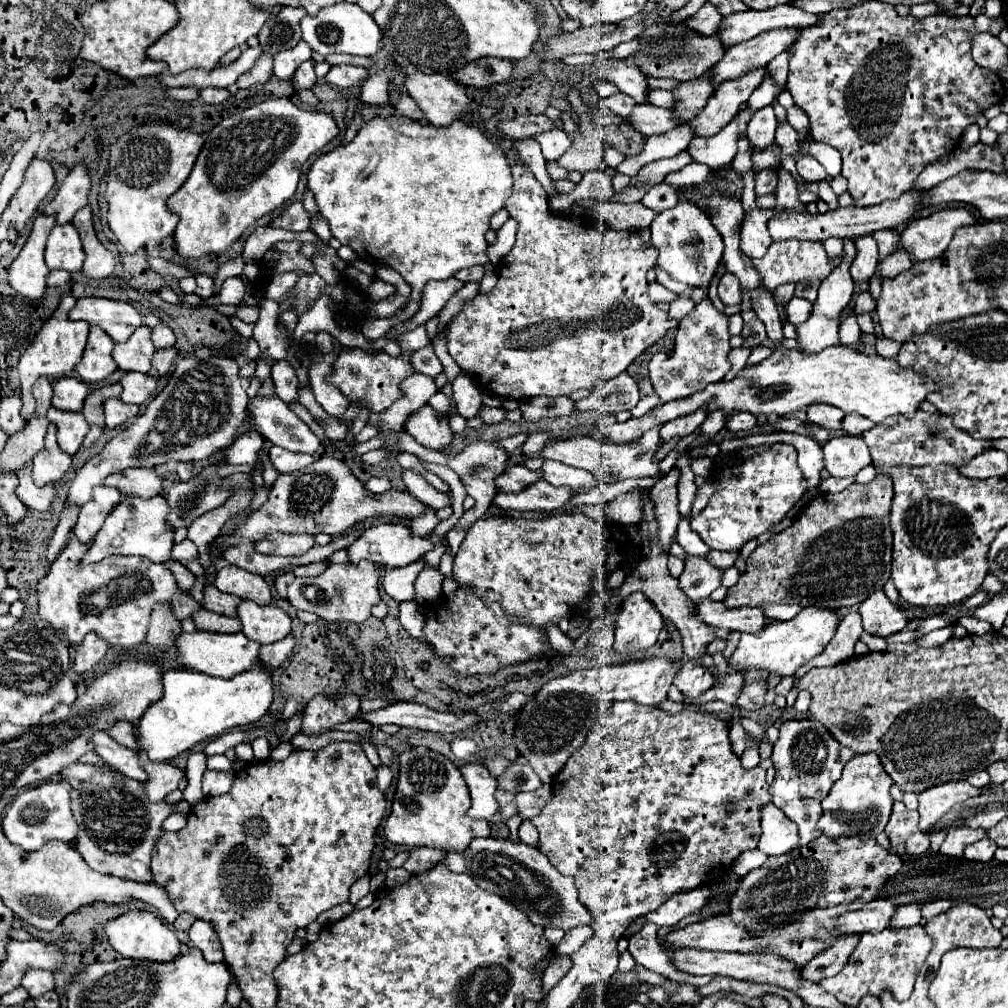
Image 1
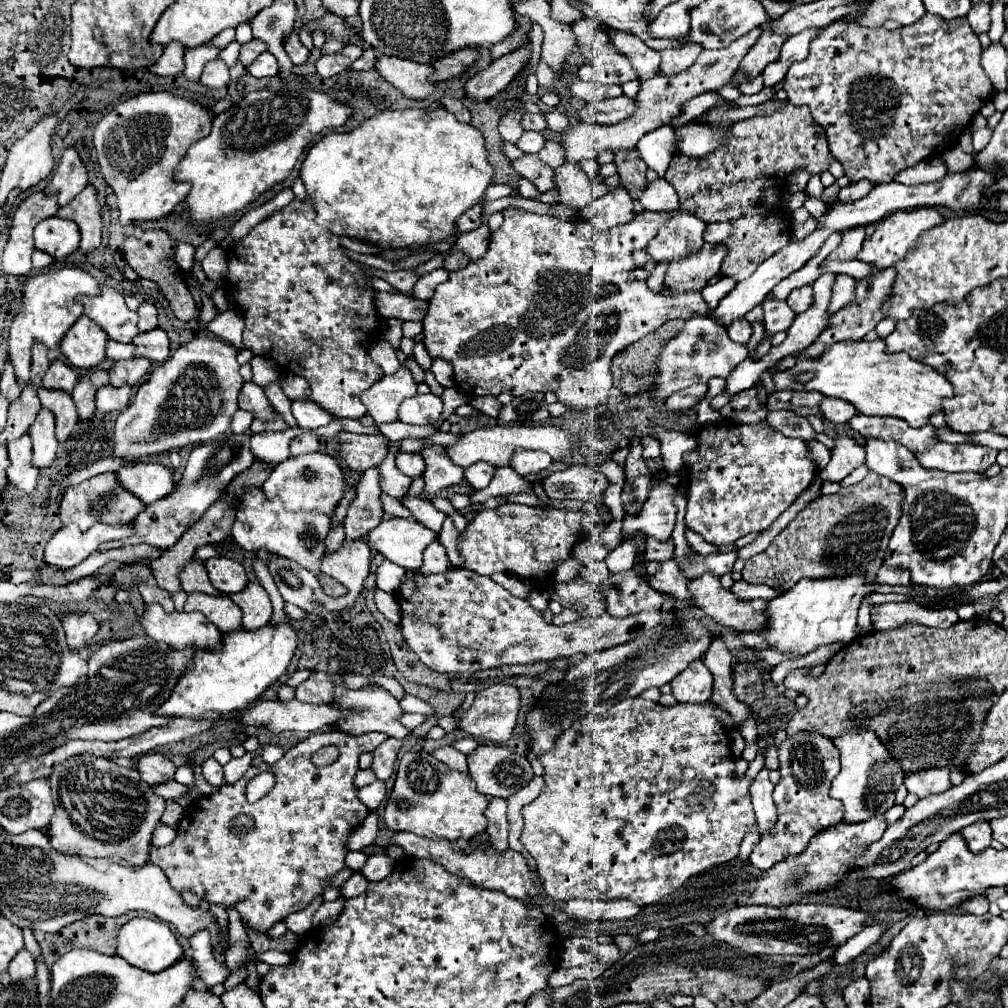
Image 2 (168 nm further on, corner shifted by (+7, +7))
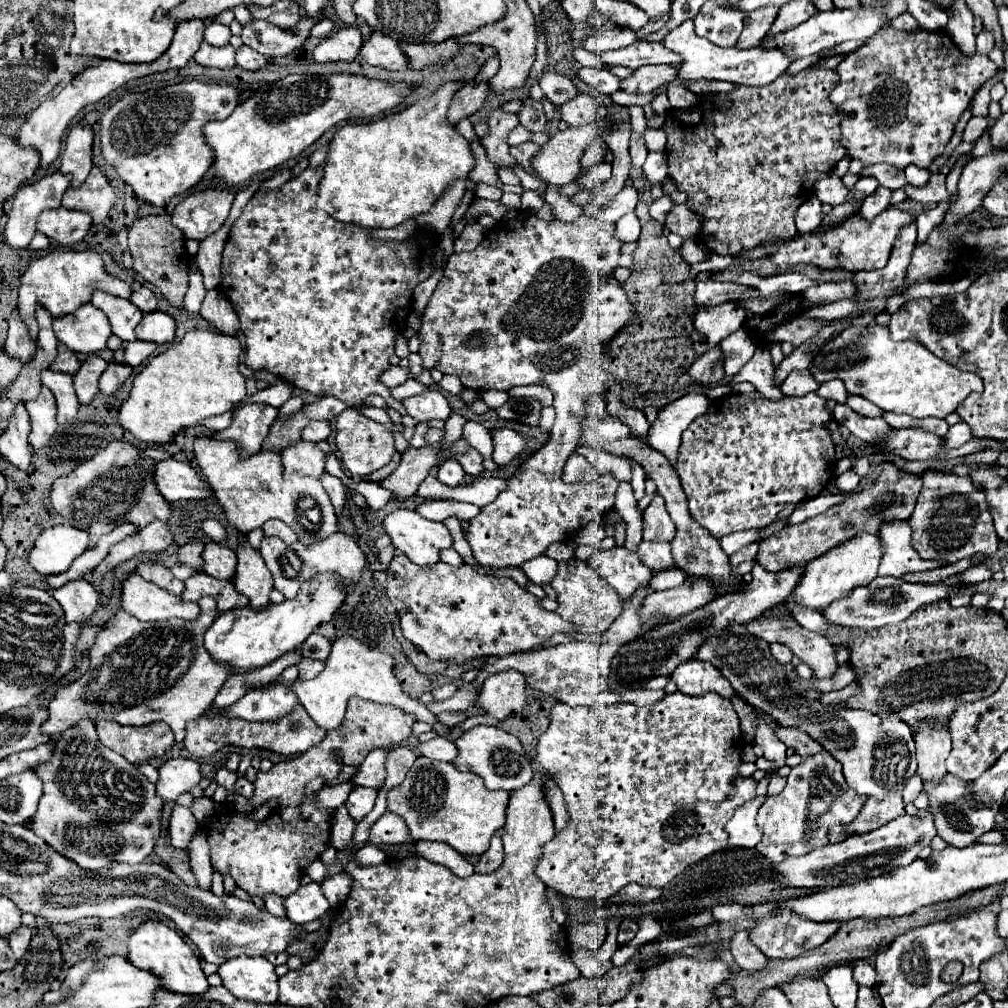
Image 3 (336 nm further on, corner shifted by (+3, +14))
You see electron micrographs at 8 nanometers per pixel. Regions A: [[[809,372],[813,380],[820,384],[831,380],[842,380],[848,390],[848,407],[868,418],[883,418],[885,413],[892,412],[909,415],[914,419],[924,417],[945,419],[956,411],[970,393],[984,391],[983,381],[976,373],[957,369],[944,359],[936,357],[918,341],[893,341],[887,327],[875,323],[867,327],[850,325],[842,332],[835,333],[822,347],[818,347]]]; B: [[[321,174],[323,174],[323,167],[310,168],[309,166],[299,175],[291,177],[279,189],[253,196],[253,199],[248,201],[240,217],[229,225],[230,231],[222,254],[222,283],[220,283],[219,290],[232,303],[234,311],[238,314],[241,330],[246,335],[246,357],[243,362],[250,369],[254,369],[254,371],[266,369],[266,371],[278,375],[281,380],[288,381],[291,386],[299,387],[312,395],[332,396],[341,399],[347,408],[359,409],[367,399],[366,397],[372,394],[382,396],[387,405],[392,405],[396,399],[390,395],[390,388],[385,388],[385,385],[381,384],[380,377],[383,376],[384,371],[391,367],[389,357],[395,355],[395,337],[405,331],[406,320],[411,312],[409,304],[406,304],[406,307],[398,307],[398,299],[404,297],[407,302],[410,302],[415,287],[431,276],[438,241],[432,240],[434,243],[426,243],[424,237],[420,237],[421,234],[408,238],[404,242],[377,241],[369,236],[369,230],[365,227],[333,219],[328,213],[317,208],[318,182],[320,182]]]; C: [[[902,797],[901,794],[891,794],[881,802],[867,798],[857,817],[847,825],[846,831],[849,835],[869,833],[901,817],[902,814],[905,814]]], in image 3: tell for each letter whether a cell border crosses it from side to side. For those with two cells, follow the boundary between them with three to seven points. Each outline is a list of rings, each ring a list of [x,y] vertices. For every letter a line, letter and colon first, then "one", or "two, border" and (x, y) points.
A: two, border (848, 394), (863, 396), (887, 411)
B: one
C: one

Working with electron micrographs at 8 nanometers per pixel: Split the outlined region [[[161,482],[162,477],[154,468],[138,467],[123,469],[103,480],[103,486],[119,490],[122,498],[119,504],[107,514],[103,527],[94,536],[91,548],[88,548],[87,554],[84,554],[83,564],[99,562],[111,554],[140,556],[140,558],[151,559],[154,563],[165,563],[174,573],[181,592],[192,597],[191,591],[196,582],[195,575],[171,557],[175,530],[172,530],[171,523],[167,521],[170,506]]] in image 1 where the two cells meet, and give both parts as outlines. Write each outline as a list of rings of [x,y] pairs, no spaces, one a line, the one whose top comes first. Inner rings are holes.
[[[128,468],[109,475],[103,480],[103,486],[113,487],[121,492],[121,496],[134,495],[142,499],[150,499],[151,496],[164,494],[160,477],[154,468]]]
[[[165,493],[151,496],[150,499],[142,499],[134,495],[122,496],[119,504],[107,514],[101,530],[94,536],[91,548],[88,548],[87,554],[84,554],[83,564],[99,562],[111,554],[140,556],[140,558],[151,559],[154,563],[165,563],[174,573],[181,592],[192,597],[191,591],[196,582],[195,575],[171,557],[175,530],[172,530],[171,523],[167,521],[168,512],[170,506]]]

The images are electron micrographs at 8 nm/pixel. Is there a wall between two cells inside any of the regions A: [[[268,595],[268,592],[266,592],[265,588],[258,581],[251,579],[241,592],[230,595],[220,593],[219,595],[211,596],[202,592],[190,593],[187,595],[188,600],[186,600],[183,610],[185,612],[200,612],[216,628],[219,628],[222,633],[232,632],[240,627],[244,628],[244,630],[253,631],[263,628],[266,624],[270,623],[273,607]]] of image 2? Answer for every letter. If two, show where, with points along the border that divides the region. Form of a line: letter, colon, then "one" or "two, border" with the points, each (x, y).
A: two, border (229, 595), (241, 610), (241, 626)

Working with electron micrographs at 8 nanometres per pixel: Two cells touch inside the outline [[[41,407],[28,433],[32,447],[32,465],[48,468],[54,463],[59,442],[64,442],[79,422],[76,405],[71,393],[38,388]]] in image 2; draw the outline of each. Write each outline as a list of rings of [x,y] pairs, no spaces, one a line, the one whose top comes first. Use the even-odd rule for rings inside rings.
[[[38,388],[41,407],[48,408],[55,416],[55,438],[57,442],[64,442],[79,422],[76,405],[72,401],[71,393],[60,390]]]
[[[40,407],[36,420],[28,433],[32,447],[32,465],[35,468],[48,468],[54,463],[59,443],[55,438],[55,416],[48,408]]]

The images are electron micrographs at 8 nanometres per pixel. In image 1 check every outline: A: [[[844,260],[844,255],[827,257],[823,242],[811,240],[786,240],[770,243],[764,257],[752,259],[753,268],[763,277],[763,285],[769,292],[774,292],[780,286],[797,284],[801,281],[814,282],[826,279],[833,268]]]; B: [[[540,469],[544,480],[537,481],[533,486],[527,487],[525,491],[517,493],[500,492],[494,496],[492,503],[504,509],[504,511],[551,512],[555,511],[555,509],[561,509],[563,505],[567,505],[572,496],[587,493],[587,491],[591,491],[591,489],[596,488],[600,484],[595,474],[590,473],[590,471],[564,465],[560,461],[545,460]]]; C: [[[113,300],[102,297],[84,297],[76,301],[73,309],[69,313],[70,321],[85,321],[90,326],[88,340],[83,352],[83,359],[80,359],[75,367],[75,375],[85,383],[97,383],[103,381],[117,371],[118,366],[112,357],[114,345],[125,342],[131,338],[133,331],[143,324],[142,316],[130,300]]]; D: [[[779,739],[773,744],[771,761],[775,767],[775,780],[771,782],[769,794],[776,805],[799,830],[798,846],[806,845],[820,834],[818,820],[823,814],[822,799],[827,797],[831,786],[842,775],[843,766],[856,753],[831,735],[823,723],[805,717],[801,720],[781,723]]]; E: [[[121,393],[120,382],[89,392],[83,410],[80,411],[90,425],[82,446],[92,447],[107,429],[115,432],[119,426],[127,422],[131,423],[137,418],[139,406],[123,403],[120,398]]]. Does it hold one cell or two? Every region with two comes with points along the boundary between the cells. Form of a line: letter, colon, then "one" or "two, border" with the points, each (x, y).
A: one
B: two, border (543, 480), (555, 486), (566, 486), (573, 495)
C: two, border (90, 326), (99, 326), (116, 343)
D: one
E: two, border (119, 398), (109, 398), (103, 404), (103, 415), (107, 428)

